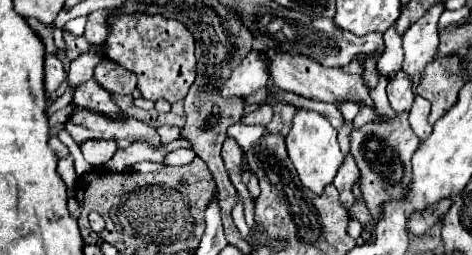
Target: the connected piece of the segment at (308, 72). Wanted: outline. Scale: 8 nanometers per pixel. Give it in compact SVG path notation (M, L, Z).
M262 48L272 64L270 76L272 82L284 90L284 92L292 92L310 100L320 100L320 102L330 102L330 104L344 104L344 102L354 102L358 104L358 108L374 108L374 100L370 96L372 88L366 84L366 80L358 74L350 74L342 68L324 68L322 64L310 60L310 58L302 58L300 54L290 56L290 54L270 54L266 48Z

